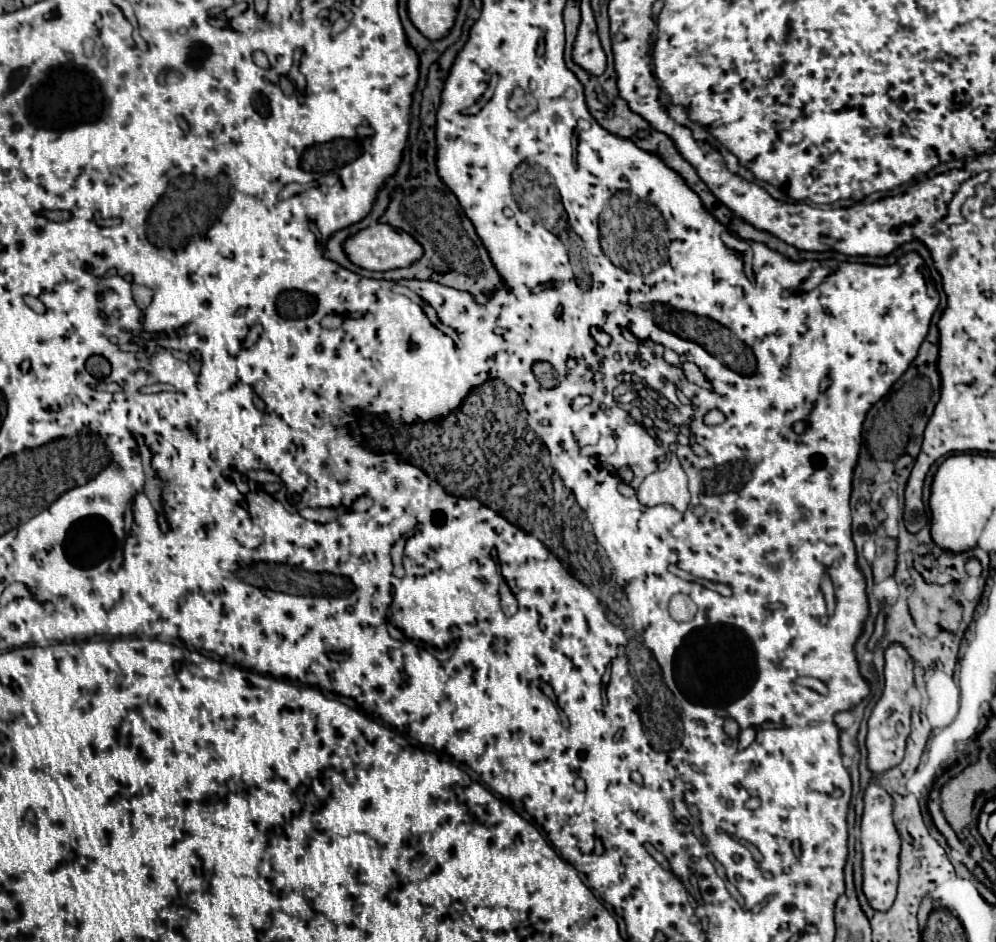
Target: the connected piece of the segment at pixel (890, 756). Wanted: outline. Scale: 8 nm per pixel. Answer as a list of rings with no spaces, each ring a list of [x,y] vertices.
[[[892,642],[884,652],[884,692],[874,706],[870,718],[868,718],[868,734],[866,734],[866,750],[868,750],[868,770],[874,776],[880,776],[882,772],[898,766],[902,762],[906,740],[910,736],[910,704],[906,702],[906,692],[914,684],[914,662],[910,660],[910,654],[902,644]]]

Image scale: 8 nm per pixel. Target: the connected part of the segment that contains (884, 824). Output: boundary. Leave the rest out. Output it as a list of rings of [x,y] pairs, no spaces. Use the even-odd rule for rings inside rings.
[[[874,780],[864,792],[864,816],[862,816],[862,870],[864,882],[862,892],[868,898],[870,906],[878,912],[892,908],[898,886],[898,854],[900,854],[900,836],[892,820],[892,798],[880,788]]]

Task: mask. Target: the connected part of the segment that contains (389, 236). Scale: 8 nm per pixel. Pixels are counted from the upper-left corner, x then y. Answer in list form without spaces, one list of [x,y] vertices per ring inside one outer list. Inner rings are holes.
[[[372,224],[352,236],[348,236],[342,244],[348,260],[364,270],[392,270],[392,268],[404,268],[416,262],[422,256],[422,246],[408,236],[406,232],[394,230],[388,224]]]

